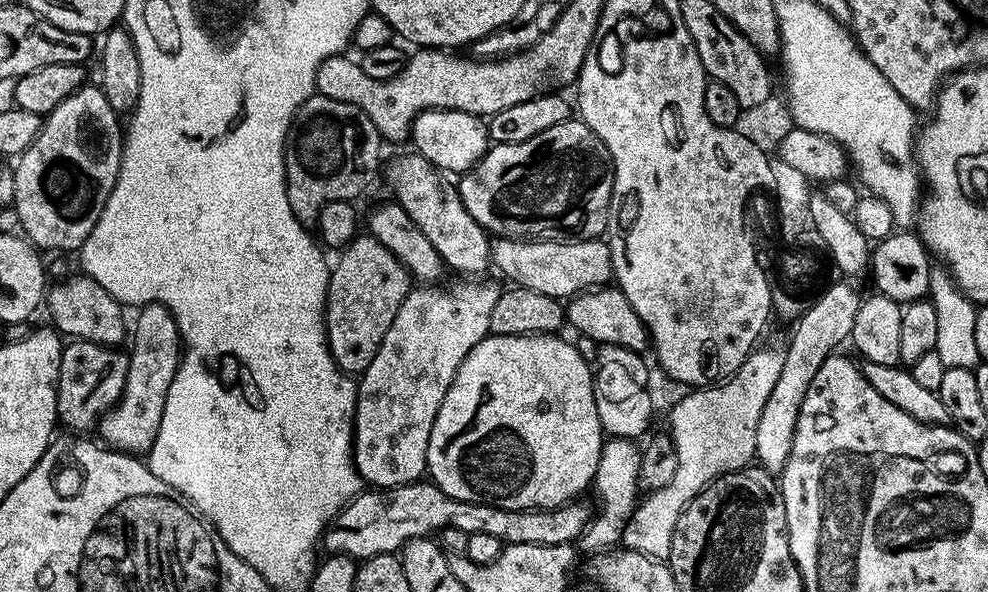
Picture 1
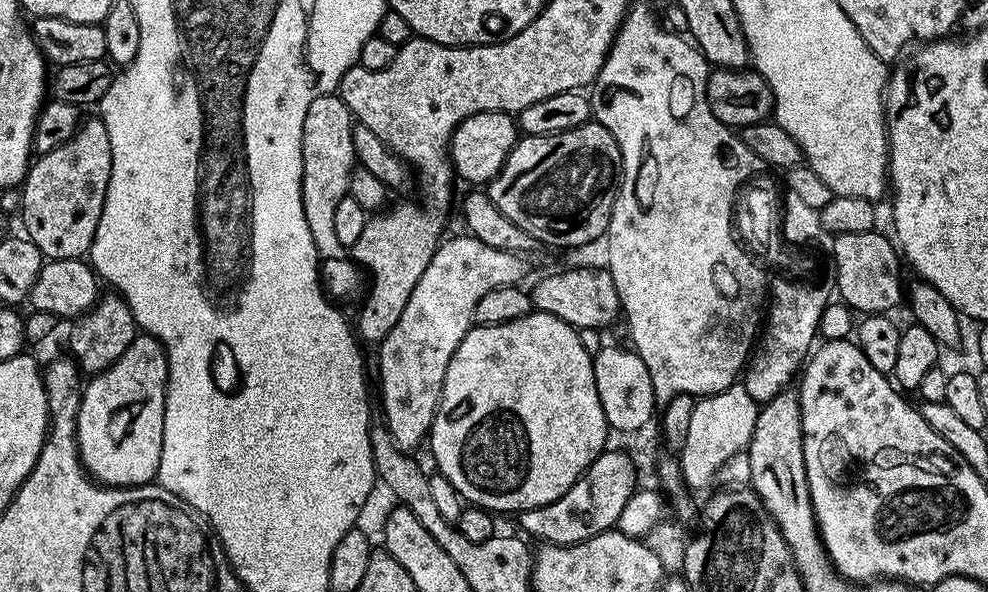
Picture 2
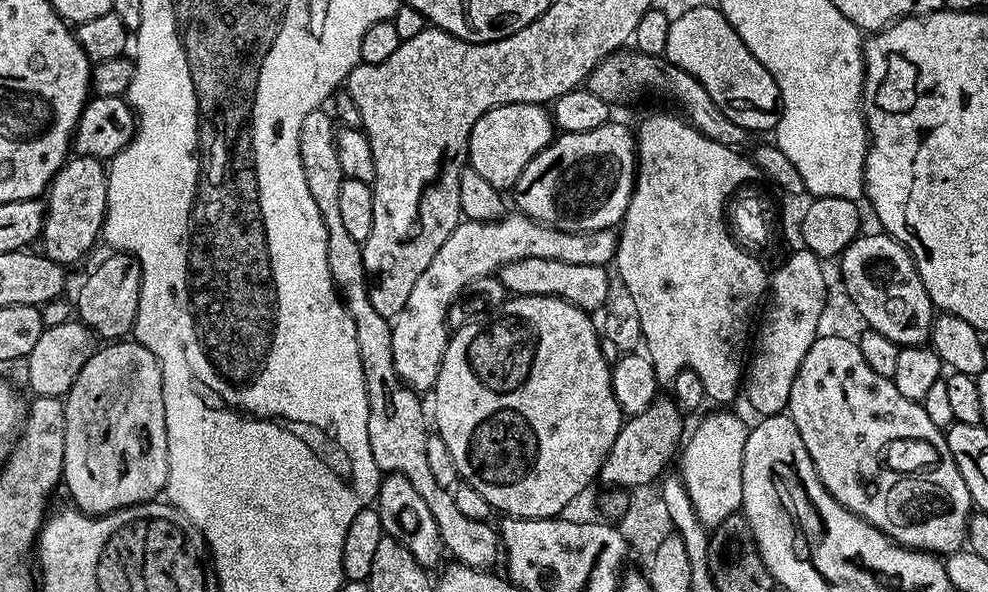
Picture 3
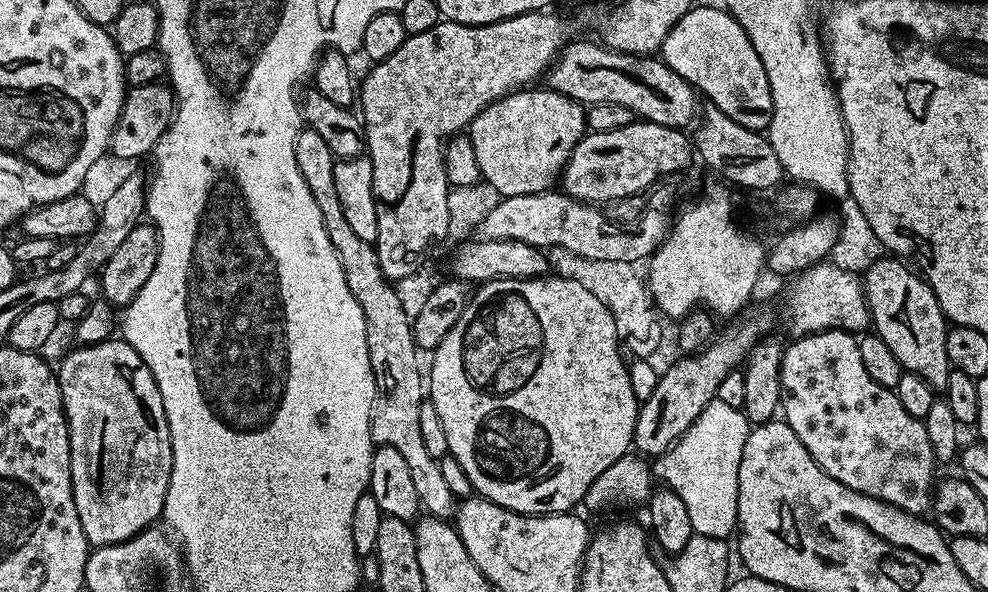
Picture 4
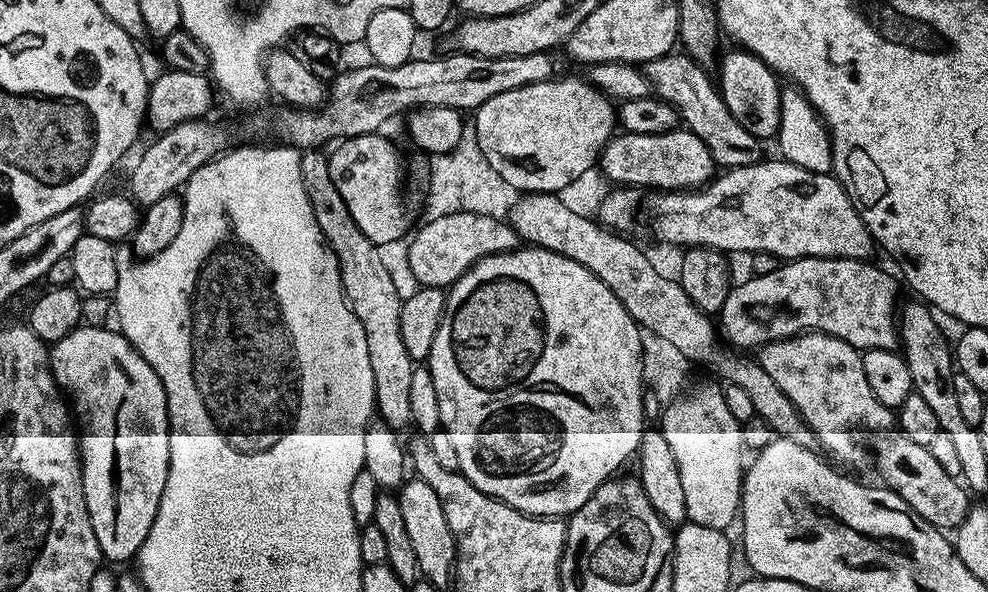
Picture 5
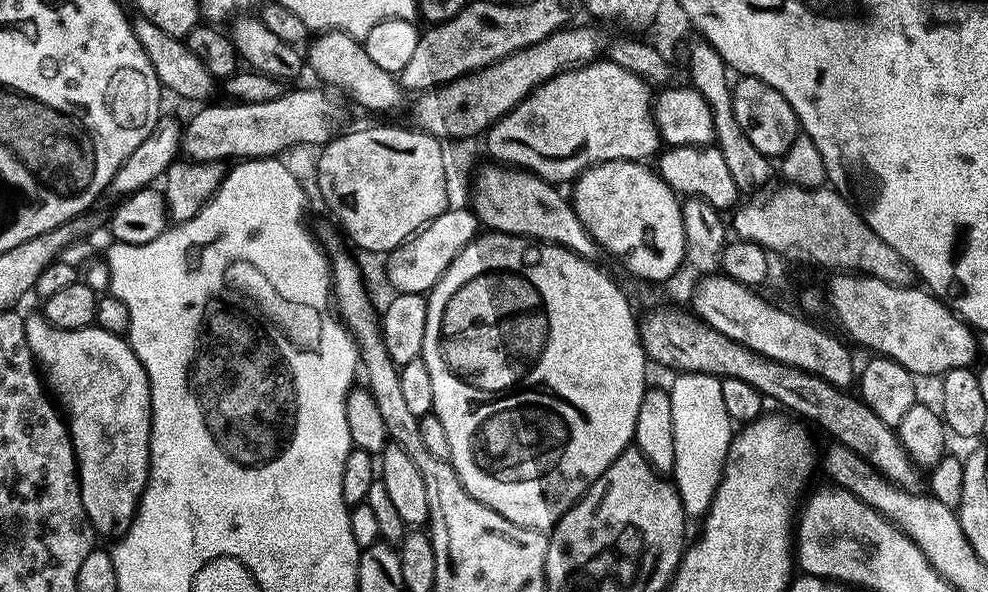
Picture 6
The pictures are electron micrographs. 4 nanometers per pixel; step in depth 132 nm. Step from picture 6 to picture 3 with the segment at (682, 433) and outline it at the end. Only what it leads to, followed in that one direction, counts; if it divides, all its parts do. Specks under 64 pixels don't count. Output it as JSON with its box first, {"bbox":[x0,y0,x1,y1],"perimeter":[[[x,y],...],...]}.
{"bbox":[678,410,750,529],"perimeter":[[[730,410],[712,412],[687,437],[679,453],[678,475],[683,480],[697,518],[706,529],[717,528],[726,518],[737,515],[742,508],[742,458],[750,428]]]}

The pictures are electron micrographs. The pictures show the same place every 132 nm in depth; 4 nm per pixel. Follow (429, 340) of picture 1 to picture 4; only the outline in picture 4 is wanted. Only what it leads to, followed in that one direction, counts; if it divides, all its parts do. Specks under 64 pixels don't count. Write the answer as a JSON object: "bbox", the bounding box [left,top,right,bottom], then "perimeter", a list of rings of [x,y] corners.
{"bbox":[478,183,676,266],"perimeter":[[[657,183],[651,191],[602,205],[583,204],[560,190],[506,196],[489,207],[478,232],[485,240],[526,242],[545,250],[561,247],[582,258],[621,261],[636,266],[639,260],[644,262],[651,257],[668,237],[668,229],[672,226],[672,203],[676,196],[664,184],[667,183]]]}

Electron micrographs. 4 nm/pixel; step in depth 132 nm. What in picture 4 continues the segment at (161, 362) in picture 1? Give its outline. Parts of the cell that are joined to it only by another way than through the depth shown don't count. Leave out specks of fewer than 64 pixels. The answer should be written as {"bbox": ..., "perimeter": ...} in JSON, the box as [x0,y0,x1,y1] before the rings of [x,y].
{"bbox":[58,338,172,548],"perimeter":[[[109,338],[100,344],[73,349],[60,368],[58,364],[58,375],[64,412],[68,415],[74,506],[78,506],[78,522],[82,522],[89,545],[101,548],[126,542],[163,517],[172,473],[172,435],[158,382],[154,382],[154,374],[150,374],[146,362],[124,339]]]}

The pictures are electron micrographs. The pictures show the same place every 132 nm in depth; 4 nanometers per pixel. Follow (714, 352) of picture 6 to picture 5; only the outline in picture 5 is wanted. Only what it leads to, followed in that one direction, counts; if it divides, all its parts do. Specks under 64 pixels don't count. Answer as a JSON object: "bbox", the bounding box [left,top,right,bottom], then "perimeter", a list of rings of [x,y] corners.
{"bbox":[874,431,970,530],"perimeter":[[[891,431],[875,437],[874,468],[881,476],[883,487],[889,488],[910,510],[914,510],[926,522],[941,530],[954,530],[966,518],[970,507],[970,493],[957,477],[946,474],[942,466],[930,454],[927,444],[914,442],[899,431]]]}

